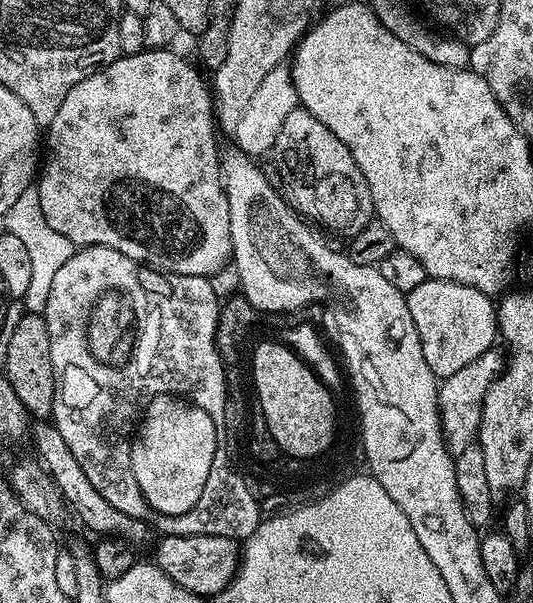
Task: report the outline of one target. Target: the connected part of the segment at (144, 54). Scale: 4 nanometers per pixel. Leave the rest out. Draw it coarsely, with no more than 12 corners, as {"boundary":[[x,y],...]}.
{"boundary":[[173,48],[80,79],[40,211],[209,279],[232,261],[211,86]]}

